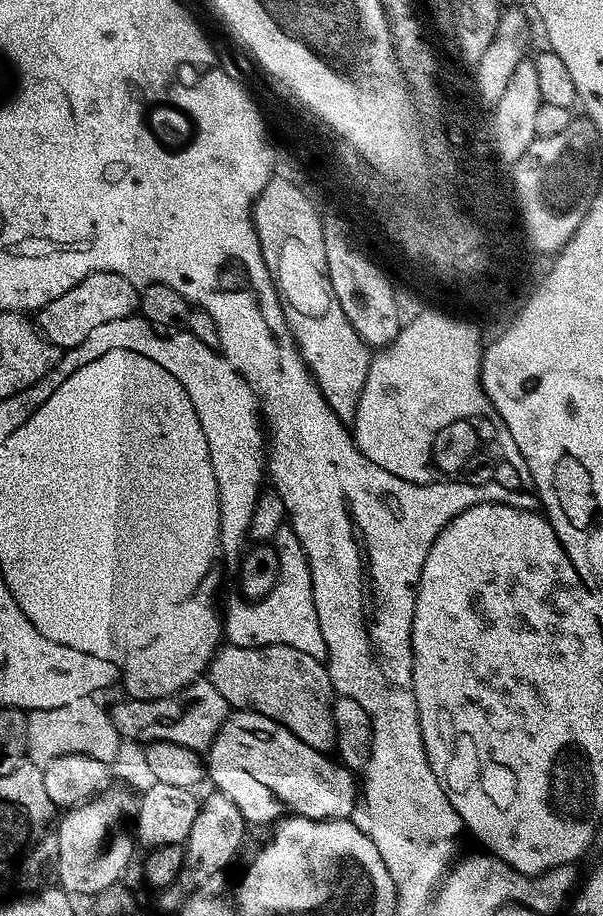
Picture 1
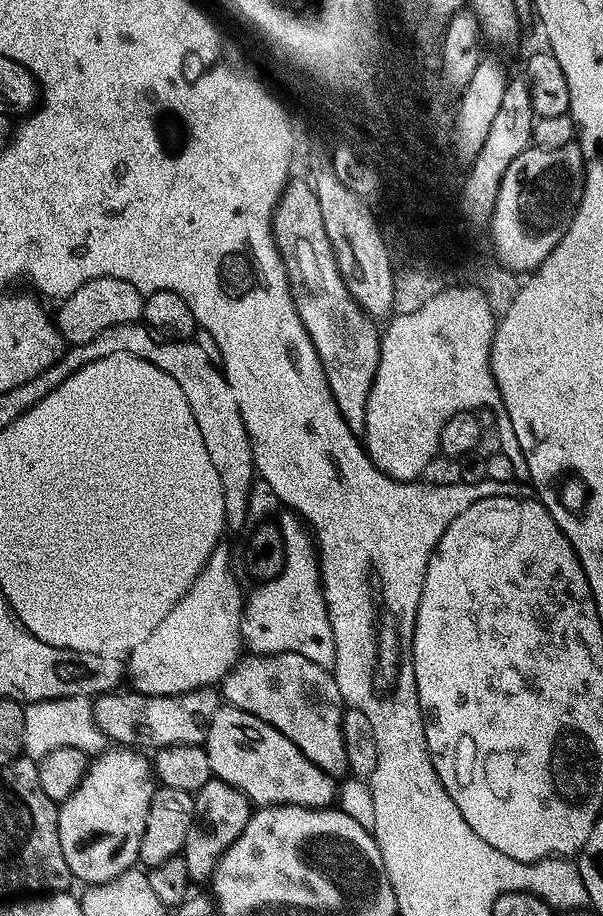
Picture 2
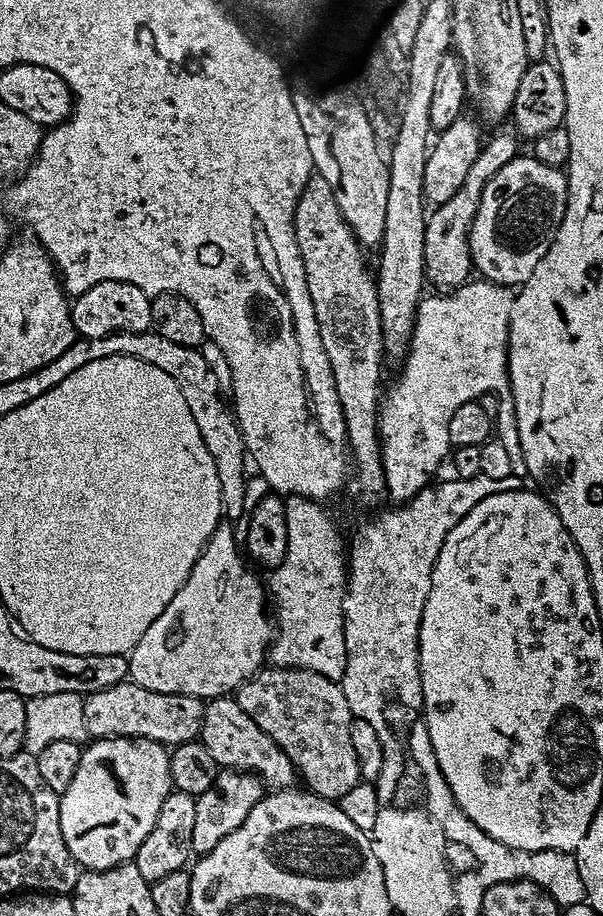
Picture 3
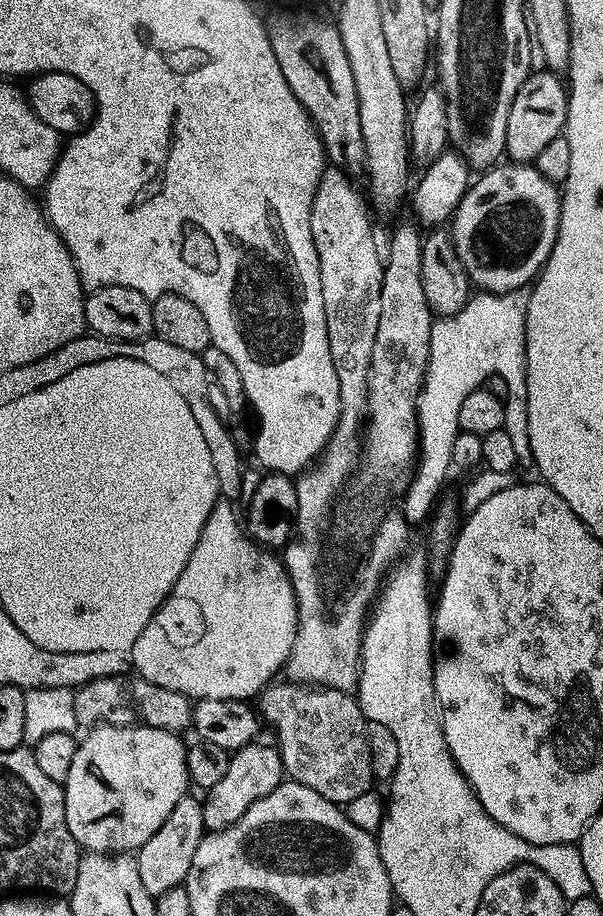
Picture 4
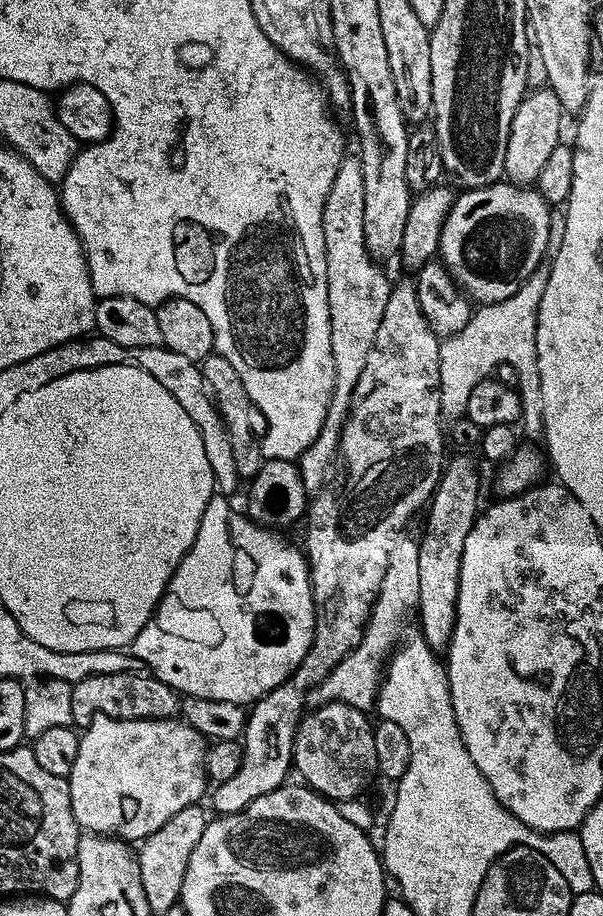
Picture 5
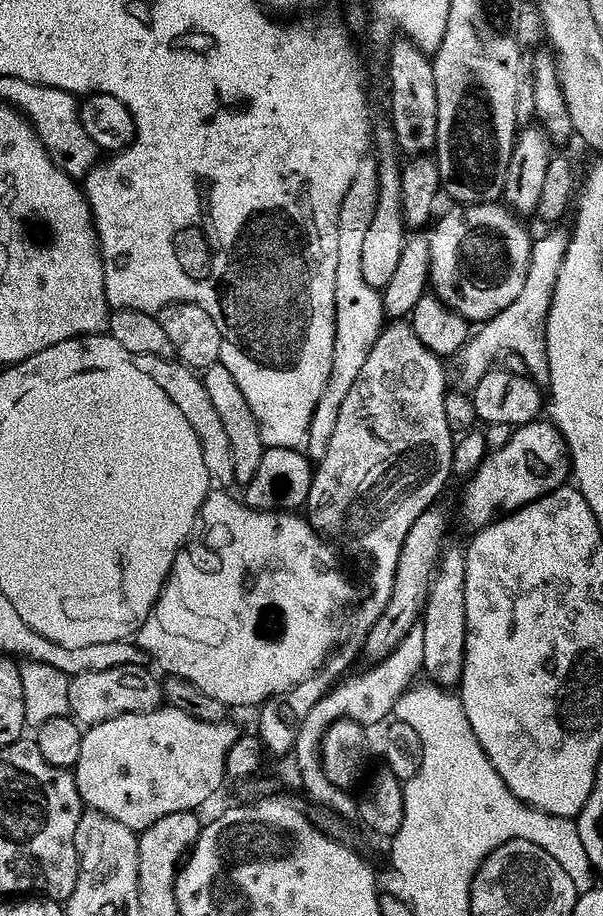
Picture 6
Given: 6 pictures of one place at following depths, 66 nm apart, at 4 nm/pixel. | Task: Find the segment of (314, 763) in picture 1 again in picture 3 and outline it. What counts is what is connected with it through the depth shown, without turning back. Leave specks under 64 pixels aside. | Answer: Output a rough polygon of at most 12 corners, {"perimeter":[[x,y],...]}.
{"perimeter":[[212,698],[199,739],[217,765],[288,790],[288,755],[238,706]]}

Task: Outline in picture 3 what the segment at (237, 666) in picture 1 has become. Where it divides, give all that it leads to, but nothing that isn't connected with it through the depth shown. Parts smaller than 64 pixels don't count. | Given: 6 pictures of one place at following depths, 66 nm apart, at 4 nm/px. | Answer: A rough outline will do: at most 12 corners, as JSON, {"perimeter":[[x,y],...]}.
{"perimeter":[[264,666],[234,699],[317,796],[361,787],[333,677]]}

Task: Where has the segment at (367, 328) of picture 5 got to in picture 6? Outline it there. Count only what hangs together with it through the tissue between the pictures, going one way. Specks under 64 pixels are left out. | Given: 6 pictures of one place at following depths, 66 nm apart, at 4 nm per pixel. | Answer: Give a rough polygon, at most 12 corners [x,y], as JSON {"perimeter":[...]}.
{"perimeter":[[377,161],[358,166],[338,210],[332,373],[310,418],[328,443],[386,320],[362,278]]}

